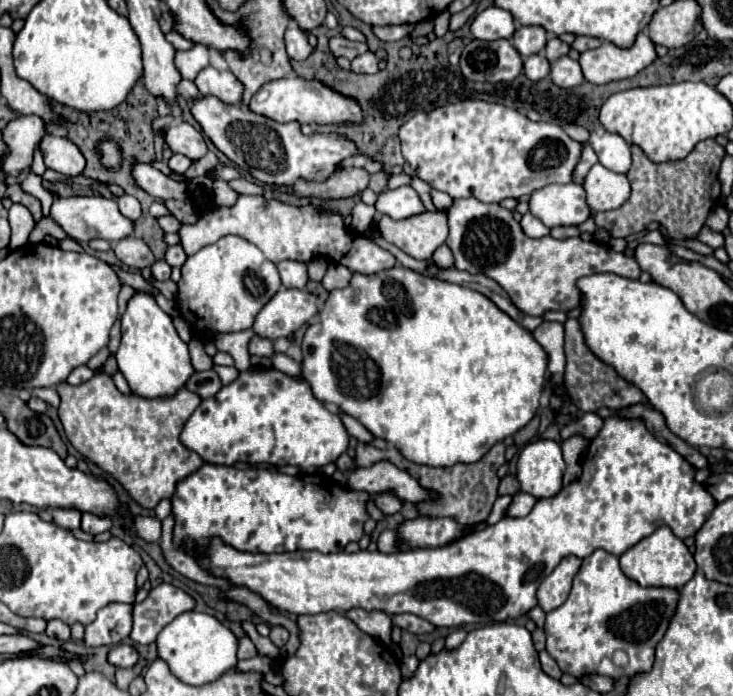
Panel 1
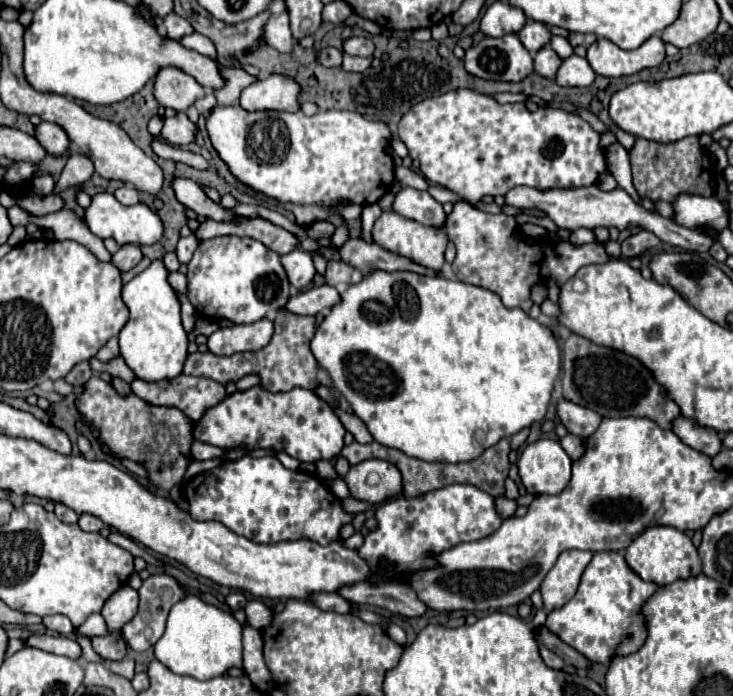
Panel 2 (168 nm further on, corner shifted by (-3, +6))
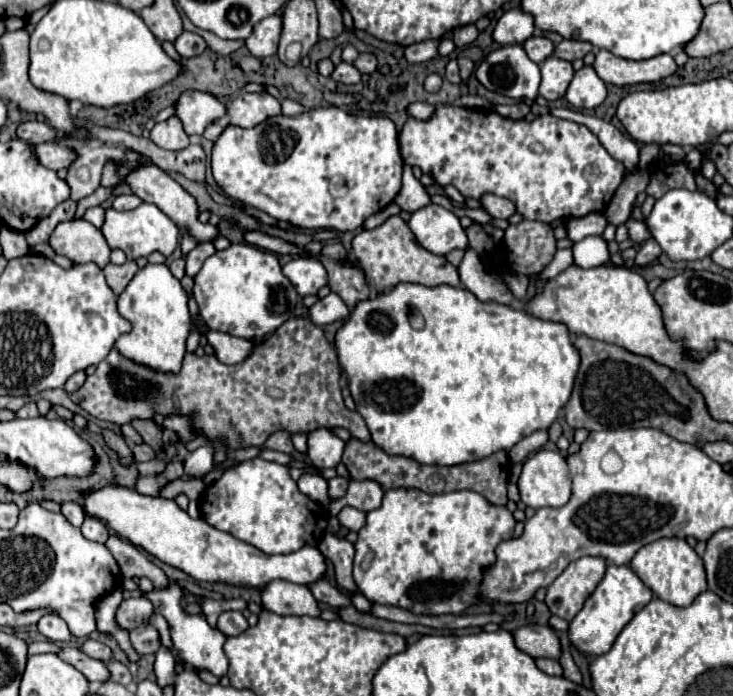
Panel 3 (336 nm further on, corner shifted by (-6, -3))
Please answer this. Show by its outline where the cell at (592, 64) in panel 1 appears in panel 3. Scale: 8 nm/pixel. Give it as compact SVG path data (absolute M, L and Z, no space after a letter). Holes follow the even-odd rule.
M599 51L593 63L597 75L611 85L635 85L635 83L653 83L671 73L675 73L677 65L669 53L655 55L643 61L629 61L615 57L609 51Z

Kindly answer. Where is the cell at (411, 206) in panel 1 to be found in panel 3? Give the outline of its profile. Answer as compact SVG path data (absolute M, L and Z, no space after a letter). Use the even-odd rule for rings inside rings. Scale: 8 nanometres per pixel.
M433 203L411 213L409 229L417 241L435 255L447 255L453 249L467 247L467 235L459 219Z

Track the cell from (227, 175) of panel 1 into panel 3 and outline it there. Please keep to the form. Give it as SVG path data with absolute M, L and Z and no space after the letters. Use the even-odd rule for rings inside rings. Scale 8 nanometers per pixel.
M59 135L57 141L77 153L75 161L69 165L69 173L65 179L71 189L73 201L89 197L101 185L101 169L107 159L111 157L127 159L127 155L131 153L131 149L127 149L123 143L101 145L99 141L83 141L83 139L73 139L63 135Z

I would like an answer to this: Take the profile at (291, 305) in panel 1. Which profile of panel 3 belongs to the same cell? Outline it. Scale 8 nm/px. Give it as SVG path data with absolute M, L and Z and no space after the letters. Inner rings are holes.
M329 293L309 309L309 319L315 325L327 325L347 317L349 317L349 307L343 303L343 299L339 299L337 293Z

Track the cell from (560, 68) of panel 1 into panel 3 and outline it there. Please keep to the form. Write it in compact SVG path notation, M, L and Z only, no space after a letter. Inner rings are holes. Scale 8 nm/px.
M583 67L575 71L565 93L565 99L577 109L595 109L597 105L603 103L605 97L607 97L605 83L599 79L593 67Z

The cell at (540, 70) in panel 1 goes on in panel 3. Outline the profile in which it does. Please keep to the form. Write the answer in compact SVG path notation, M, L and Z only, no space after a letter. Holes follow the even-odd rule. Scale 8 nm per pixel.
M551 55L539 67L541 67L541 77L543 77L539 95L545 97L547 101L555 101L561 95L565 95L565 89L569 87L569 81L573 79L573 73L575 73L571 63Z

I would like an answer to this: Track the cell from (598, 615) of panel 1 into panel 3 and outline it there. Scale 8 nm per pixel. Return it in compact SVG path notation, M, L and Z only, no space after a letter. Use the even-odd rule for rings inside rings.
M607 565L607 571L603 575L603 579L599 581L599 585L595 587L595 591L587 597L583 609L571 619L569 623L569 641L587 657L601 657L605 655L617 635L621 633L621 629L631 621L631 617L641 611L649 601L653 599L653 593L649 587L645 587L641 583L641 579L625 565L617 567L617 565Z

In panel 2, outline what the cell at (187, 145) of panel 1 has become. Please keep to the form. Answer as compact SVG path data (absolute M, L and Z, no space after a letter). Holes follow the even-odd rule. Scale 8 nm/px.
M178 112L172 118L164 118L160 136L172 146L186 146L186 144L194 142L196 126L188 120L188 116L184 112Z

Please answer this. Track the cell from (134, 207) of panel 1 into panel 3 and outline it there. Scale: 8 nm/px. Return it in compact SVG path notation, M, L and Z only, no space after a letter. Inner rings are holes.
M119 195L113 201L113 209L117 209L117 211L129 211L139 205L141 205L141 199L137 195Z

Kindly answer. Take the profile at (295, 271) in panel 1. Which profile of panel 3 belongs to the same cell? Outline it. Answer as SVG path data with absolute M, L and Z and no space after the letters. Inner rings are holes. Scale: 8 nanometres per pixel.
M291 259L283 273L289 277L299 295L315 295L323 285L327 285L327 271L319 259Z

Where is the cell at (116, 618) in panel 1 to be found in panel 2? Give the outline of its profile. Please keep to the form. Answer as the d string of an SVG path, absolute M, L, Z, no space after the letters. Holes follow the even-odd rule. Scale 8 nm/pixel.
M120 586L112 598L102 608L102 616L106 618L110 632L120 632L124 624L128 624L138 610L138 592L130 586Z

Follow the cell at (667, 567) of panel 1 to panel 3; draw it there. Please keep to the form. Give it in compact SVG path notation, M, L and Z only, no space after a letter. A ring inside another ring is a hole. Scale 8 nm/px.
M665 537L641 547L631 561L631 569L659 599L677 607L689 605L699 593L707 589L703 561L685 539Z

